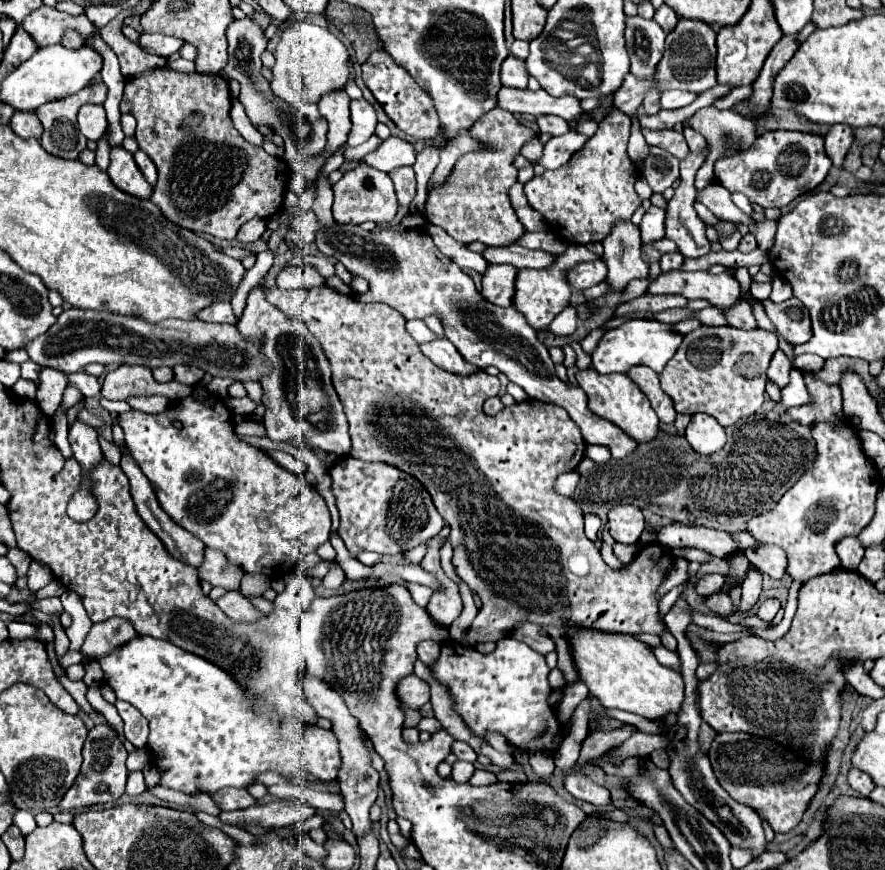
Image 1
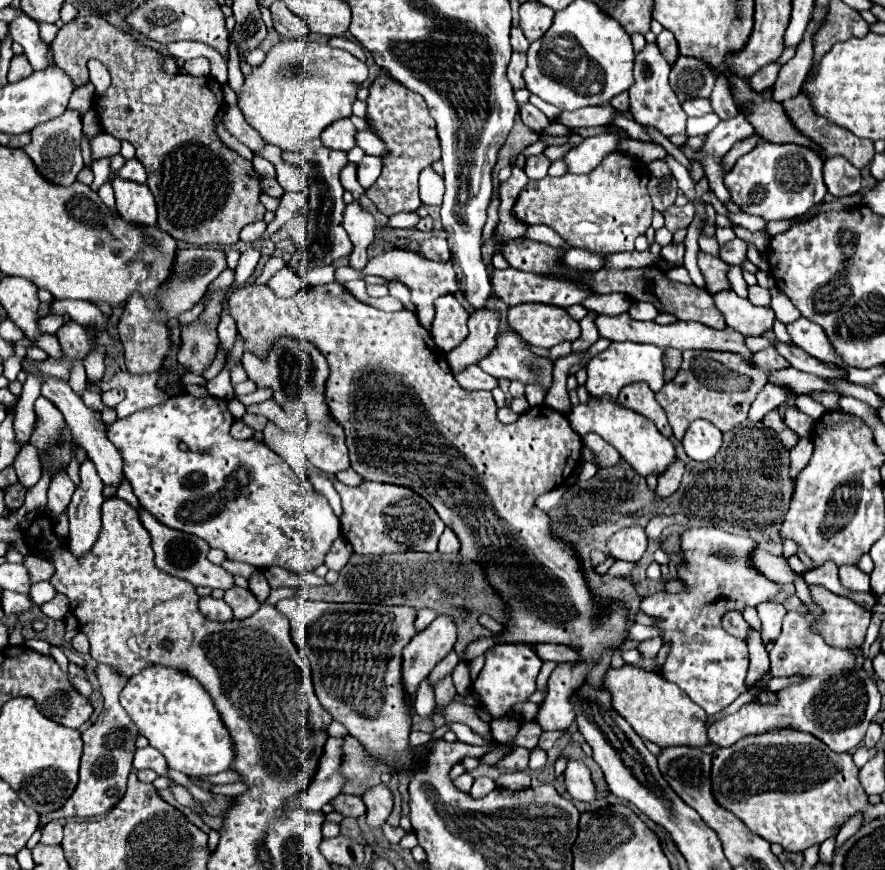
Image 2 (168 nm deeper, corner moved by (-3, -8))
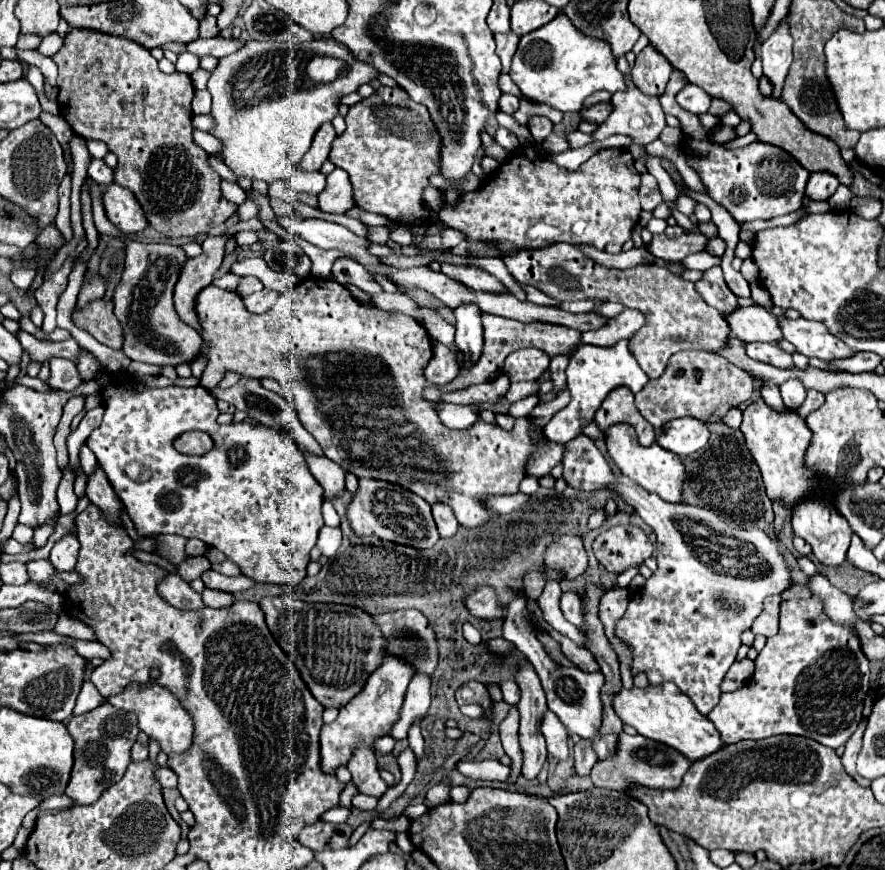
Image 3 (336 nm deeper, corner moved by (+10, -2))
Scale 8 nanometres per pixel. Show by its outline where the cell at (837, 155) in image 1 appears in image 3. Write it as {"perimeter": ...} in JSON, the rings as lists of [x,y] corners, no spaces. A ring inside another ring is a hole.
{"perimeter":[[[813,172],[809,176],[805,196],[809,200],[821,200],[821,202],[825,202],[825,200],[829,200],[835,194],[837,186],[839,186],[839,180],[833,174],[829,174],[829,172]]]}

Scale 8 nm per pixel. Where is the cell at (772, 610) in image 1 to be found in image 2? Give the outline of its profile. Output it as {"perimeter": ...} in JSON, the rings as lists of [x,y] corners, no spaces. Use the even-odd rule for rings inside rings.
{"perimeter":[[[762,602],[758,606],[758,616],[762,620],[762,640],[764,646],[780,634],[784,614],[786,614],[784,606],[782,604],[776,604],[776,602]]]}

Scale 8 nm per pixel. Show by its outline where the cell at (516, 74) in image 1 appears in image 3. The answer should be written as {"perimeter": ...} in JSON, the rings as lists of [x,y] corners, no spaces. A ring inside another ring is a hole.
{"perimeter":[[[505,32],[505,34],[495,34],[495,42],[497,42],[497,56],[503,62],[503,72],[509,72],[511,66],[511,58],[517,50],[517,42],[519,36],[515,36],[513,32]]]}

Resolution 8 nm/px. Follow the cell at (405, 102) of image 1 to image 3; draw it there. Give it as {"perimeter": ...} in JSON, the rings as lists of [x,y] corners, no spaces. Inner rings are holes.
{"perimeter":[[[381,86],[377,94],[351,106],[349,114],[345,116],[345,122],[347,128],[341,136],[335,138],[329,160],[337,168],[349,174],[357,206],[375,214],[383,214],[397,224],[403,224],[405,220],[413,220],[413,224],[417,226],[425,224],[429,220],[429,210],[423,204],[421,194],[429,186],[429,176],[439,174],[439,132],[435,132],[435,124],[427,108],[423,108],[423,104],[411,108],[409,96],[403,88]]]}

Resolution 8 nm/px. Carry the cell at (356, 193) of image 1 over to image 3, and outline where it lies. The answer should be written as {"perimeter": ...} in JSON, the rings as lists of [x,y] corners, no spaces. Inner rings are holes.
{"perimeter":[[[349,258],[337,260],[333,264],[333,274],[335,274],[337,282],[341,282],[341,284],[355,284],[355,286],[359,286],[361,290],[365,290],[371,296],[383,292],[383,288],[373,280],[373,276],[355,260],[349,260]]]}

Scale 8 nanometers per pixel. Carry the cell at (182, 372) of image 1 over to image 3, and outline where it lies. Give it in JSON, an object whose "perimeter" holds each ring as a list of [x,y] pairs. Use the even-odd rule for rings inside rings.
{"perimeter":[[[207,236],[207,240],[201,244],[203,252],[195,258],[187,258],[187,262],[183,262],[183,272],[179,272],[179,284],[175,284],[173,302],[181,320],[193,328],[199,328],[195,296],[213,282],[213,274],[223,260],[225,242],[227,236]]]}

